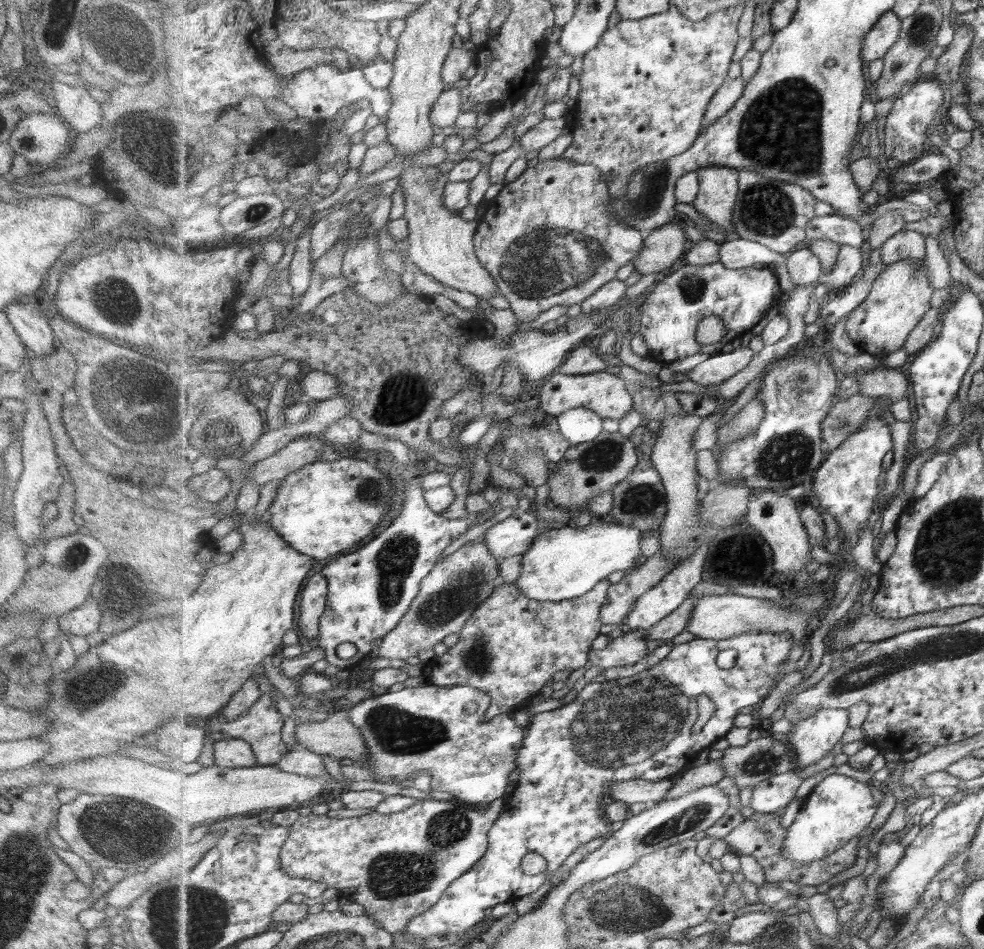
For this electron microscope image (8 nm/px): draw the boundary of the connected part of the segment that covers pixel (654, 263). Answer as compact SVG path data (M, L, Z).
M669 223L655 229L646 238L643 251L635 258L634 270L643 275L668 270L685 253L685 242L685 230L679 224Z

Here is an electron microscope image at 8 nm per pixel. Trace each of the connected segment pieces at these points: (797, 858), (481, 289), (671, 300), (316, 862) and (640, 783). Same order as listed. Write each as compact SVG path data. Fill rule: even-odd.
M841 774L829 775L813 788L798 820L787 828L782 852L795 862L809 864L821 860L865 834L877 810L879 803L869 783Z
M407 166L397 180L406 200L403 216L410 228L406 238L410 261L444 286L470 292L486 301L499 294L494 277L476 253L474 238L480 219L465 220L459 211L443 204L443 191L449 183L447 175L435 167Z
M721 262L686 264L657 283L654 291L646 296L640 307L639 332L648 347L648 356L664 364L693 354L711 353L715 349L721 352L727 342L757 326L767 312L779 303L783 292L774 270L767 266L732 269ZM713 315L723 319L728 333L715 345L699 344L696 339L697 326L704 318Z
M503 797L494 800L489 804L488 809L484 812L479 810L469 810L465 804L461 802L450 802L442 800L427 799L421 800L401 812L395 814L383 814L375 810L361 815L360 817L350 817L344 819L330 818L326 815L319 815L311 812L306 816L299 816L298 819L290 826L290 839L284 844L282 849L282 868L286 870L289 876L305 880L313 880L316 882L323 882L328 887L335 888L339 895L344 897L348 902L356 902L361 904L366 911L366 914L373 919L381 922L383 928L389 932L405 932L407 923L410 923L411 919L422 915L430 908L433 908L435 904L442 899L442 896L446 894L446 890L454 883L462 879L467 872L470 872L472 868L486 855L487 849L490 846L490 830L494 827L498 818L503 812L506 799Z
M674 778L663 779L659 782L643 779L619 781L612 784L608 799L627 804L643 802L652 806L664 800L664 796L671 790L674 781Z

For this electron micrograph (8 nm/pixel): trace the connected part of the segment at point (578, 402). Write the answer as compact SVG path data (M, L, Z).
M605 371L583 375L556 372L545 379L537 397L541 400L541 406L554 417L558 417L573 408L583 407L595 411L601 418L620 422L635 407L634 396L627 392L628 383L619 378L618 375Z

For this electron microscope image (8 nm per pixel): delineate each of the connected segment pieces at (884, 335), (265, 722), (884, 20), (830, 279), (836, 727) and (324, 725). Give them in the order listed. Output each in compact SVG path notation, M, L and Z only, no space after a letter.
M903 260L889 265L875 281L867 300L850 312L846 331L853 342L873 357L886 357L904 348L911 332L932 309L935 292L927 266L920 267L919 260Z
M263 693L261 698L245 714L241 714L239 718L236 718L237 720L229 722L229 720L223 719L224 716L219 713L206 719L204 723L209 728L209 731L220 732L223 736L232 737L237 740L245 740L254 750L259 765L276 765L289 752L287 744L281 738L285 716L277 710L275 696Z
M891 10L879 19L866 36L862 48L863 60L873 62L883 58L898 42L902 31L902 20Z
M841 245L837 263L831 272L821 274L819 283L832 291L842 290L853 283L853 278L863 270L863 252L861 248Z
M821 709L791 724L791 731L783 738L796 752L798 769L803 769L823 760L839 742L842 743L850 728L850 712L848 709Z
M345 709L332 715L323 722L308 722L305 720L296 720L295 737L298 741L298 747L311 750L315 754L325 754L333 758L333 760L341 760L349 758L353 762L364 766L368 757L370 762L370 749L367 748L366 740L363 740L359 728L355 724L351 724L349 716L350 709Z

